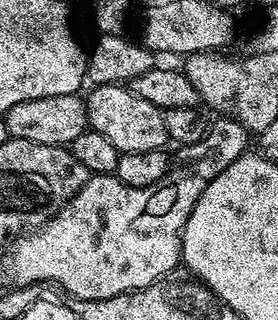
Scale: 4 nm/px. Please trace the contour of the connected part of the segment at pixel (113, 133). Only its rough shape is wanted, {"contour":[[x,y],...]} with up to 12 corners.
{"contour":[[124,84],[86,96],[88,128],[120,152],[169,143],[164,113]]}

